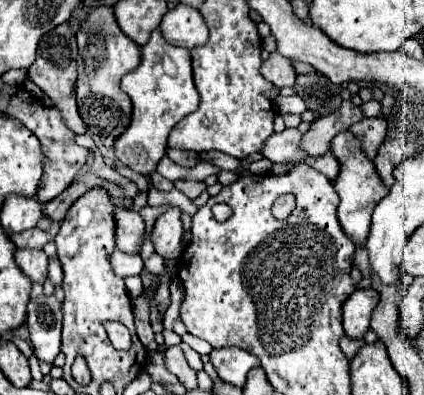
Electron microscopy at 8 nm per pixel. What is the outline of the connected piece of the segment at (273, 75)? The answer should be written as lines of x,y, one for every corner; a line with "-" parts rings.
273,51
269,55
269,59
263,63
261,75
267,81
271,81
277,89
283,89
283,87
293,87
297,73
295,73
291,61
287,61
285,57
281,57
279,51

